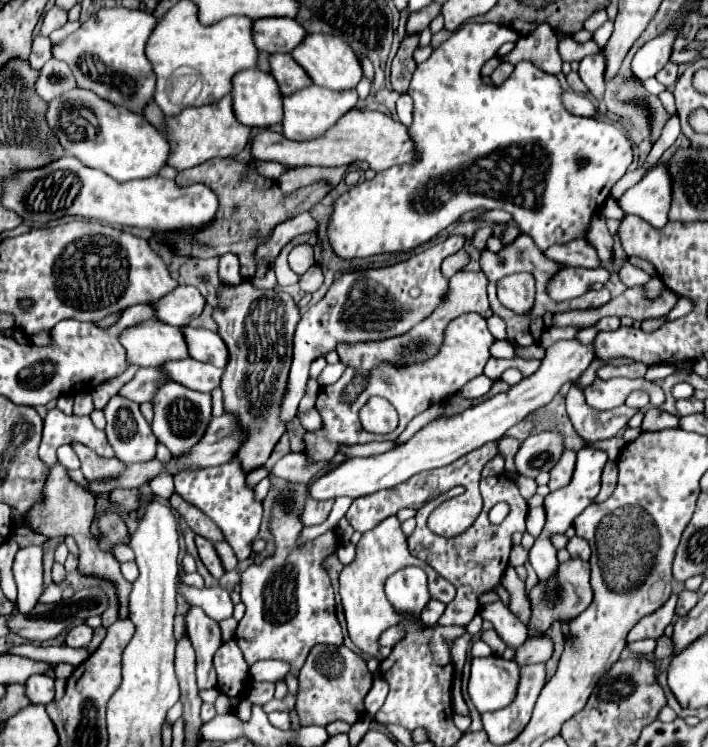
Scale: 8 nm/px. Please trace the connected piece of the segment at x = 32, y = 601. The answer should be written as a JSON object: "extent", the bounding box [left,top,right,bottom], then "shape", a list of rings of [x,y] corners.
{"extent":[14,546,44,614],"shape":[[[30,546],[14,558],[14,580],[18,586],[18,610],[28,614],[44,594],[42,546]]]}

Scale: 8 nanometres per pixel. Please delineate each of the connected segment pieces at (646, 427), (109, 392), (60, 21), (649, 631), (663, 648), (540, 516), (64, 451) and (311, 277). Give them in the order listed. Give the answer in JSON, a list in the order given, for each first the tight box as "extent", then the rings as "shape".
[{"extent":[642,408,678,432],"shape":[[[650,408],[642,422],[644,432],[660,432],[666,428],[676,428],[676,426],[678,426],[678,416],[672,416],[660,408]]]},{"extent":[94,368,136,410],"shape":[[[128,368],[128,370],[122,372],[120,376],[110,378],[110,380],[106,380],[106,382],[102,382],[100,386],[96,386],[96,388],[94,388],[94,408],[96,408],[96,410],[102,410],[102,408],[108,404],[108,400],[110,400],[112,396],[116,396],[118,390],[120,390],[134,374],[136,374],[136,368]]]},{"extent":[40,6,68,36],"shape":[[[52,6],[46,16],[44,16],[44,22],[42,22],[42,28],[40,28],[40,34],[42,36],[48,36],[52,30],[64,26],[68,20],[68,10],[60,8],[60,6]]]},{"extent":[628,584,682,642],"shape":[[[678,584],[670,596],[670,600],[658,608],[654,614],[642,618],[628,634],[628,642],[634,642],[634,640],[642,640],[642,638],[660,638],[664,634],[664,628],[670,624],[672,616],[674,616],[674,606],[676,606],[676,598],[682,590],[682,584]]]},{"extent":[654,636,674,660],"shape":[[[662,636],[662,638],[658,640],[658,646],[656,646],[656,650],[654,650],[654,656],[656,656],[656,660],[670,658],[672,654],[674,654],[674,644],[672,644],[672,640],[670,640],[670,638],[666,638],[666,636]]]},{"extent":[526,506,546,536],"shape":[[[544,506],[530,508],[528,520],[526,520],[526,530],[528,530],[532,536],[540,536],[544,524],[546,524],[546,510],[544,510]]]},{"extent":[58,446,80,470],"shape":[[[60,446],[60,448],[58,448],[58,460],[62,462],[64,468],[72,468],[72,470],[80,468],[80,460],[78,460],[78,456],[74,454],[72,446]]]},{"extent":[300,264,324,292],"shape":[[[314,264],[306,274],[300,276],[300,288],[304,292],[316,292],[324,282],[324,276],[322,276],[322,270],[318,264]]]}]

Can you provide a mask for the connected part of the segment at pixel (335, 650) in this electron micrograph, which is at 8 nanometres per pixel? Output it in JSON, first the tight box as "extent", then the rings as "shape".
{"extent":[296,644,372,726],"shape":[[[318,644],[308,654],[300,674],[298,674],[298,694],[296,694],[296,712],[302,726],[328,726],[330,722],[344,720],[350,726],[364,718],[364,696],[372,688],[372,674],[366,668],[366,660],[346,646],[328,646]]]}

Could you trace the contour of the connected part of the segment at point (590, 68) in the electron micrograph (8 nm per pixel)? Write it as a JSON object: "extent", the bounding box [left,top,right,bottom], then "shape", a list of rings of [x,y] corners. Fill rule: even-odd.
{"extent":[580,48,607,114],"shape":[[[600,48],[600,52],[596,54],[590,54],[586,56],[582,62],[580,62],[580,78],[582,82],[588,86],[590,94],[596,98],[599,102],[599,112],[604,114],[607,110],[604,102],[604,73],[606,72],[606,58],[604,58],[604,48]]]}

